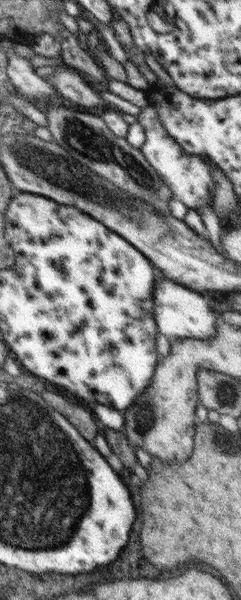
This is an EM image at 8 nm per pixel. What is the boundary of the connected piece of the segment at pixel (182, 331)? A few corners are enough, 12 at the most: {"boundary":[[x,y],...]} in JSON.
{"boundary":[[155,282],[155,320],[164,336],[210,340],[217,311],[202,294]]}

